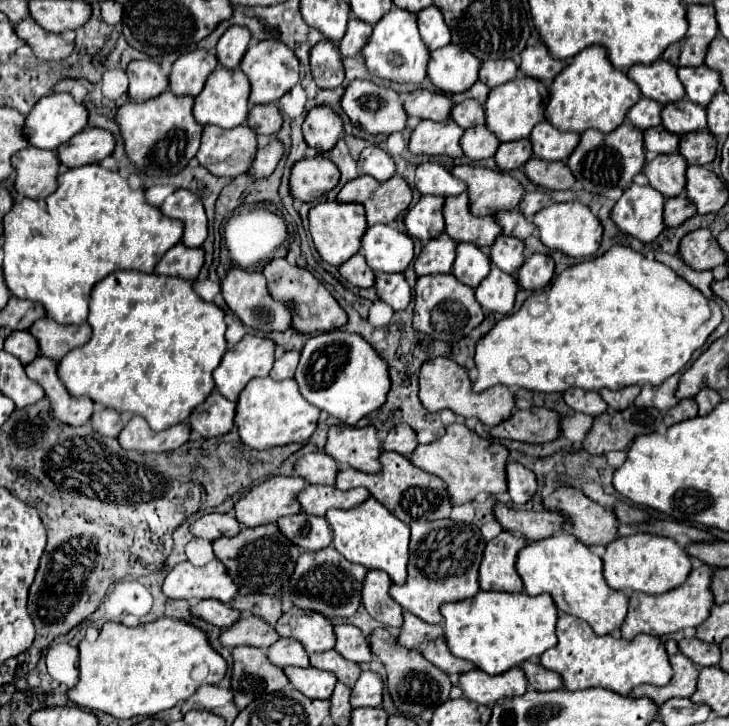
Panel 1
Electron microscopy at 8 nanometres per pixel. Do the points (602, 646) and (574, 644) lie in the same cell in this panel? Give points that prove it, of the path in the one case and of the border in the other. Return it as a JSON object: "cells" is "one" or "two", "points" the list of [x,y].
{"cells":"one","points":[[588,645]]}

